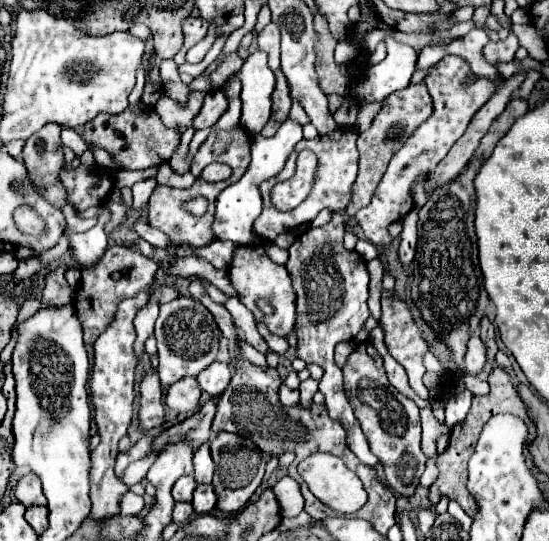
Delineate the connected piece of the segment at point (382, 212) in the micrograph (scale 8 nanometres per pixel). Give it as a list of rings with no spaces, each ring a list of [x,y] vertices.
[[[444,56],[426,76],[424,82],[426,82],[428,92],[430,92],[432,102],[434,102],[432,116],[426,122],[422,122],[412,132],[412,136],[406,138],[406,142],[394,152],[380,184],[374,192],[374,200],[356,214],[356,220],[361,229],[364,230],[364,236],[372,244],[388,246],[392,242],[392,238],[388,234],[388,226],[392,222],[404,218],[414,208],[412,186],[416,184],[416,180],[420,176],[428,178],[434,172],[438,162],[448,154],[448,150],[454,146],[454,142],[464,134],[472,116],[494,94],[494,90],[496,90],[494,82],[490,82],[486,78],[476,78],[476,82],[472,86],[466,86],[466,74],[472,74],[466,60],[462,60],[458,56]]]

